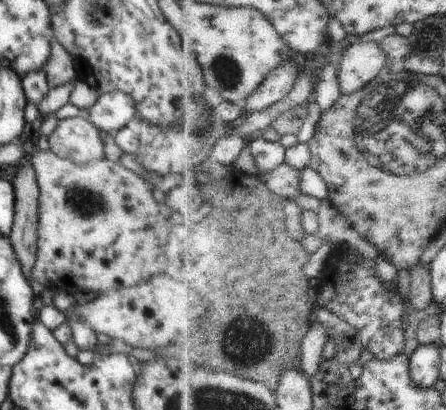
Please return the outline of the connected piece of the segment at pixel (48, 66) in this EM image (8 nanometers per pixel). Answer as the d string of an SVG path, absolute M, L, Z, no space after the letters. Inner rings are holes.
M58 40L51 43L50 58L44 64L43 70L50 89L72 82L72 78L78 74L75 60L70 57L66 48Z

